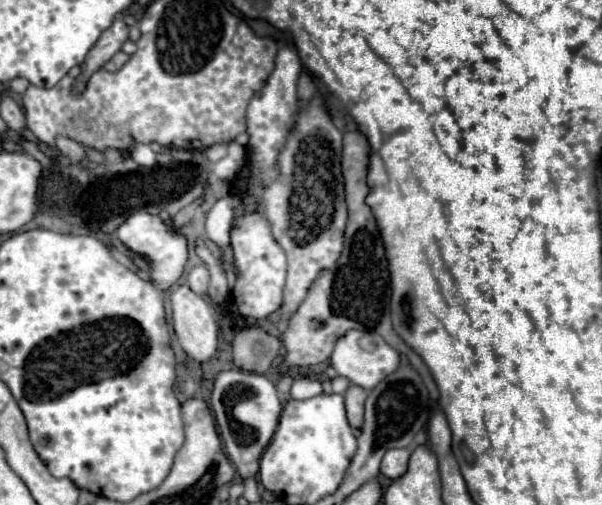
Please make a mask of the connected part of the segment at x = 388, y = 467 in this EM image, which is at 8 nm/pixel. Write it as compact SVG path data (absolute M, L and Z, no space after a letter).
M389 449L381 461L381 473L387 479L397 479L407 471L411 451L409 449Z

